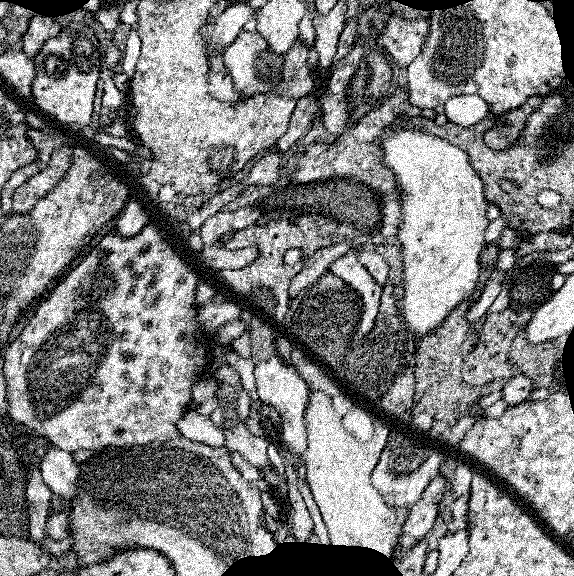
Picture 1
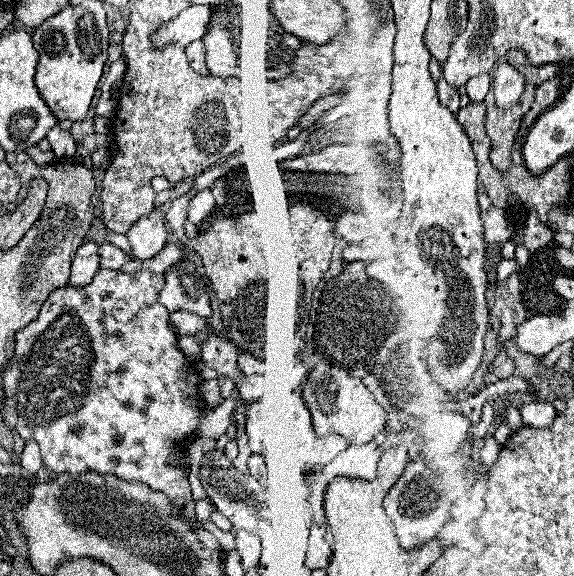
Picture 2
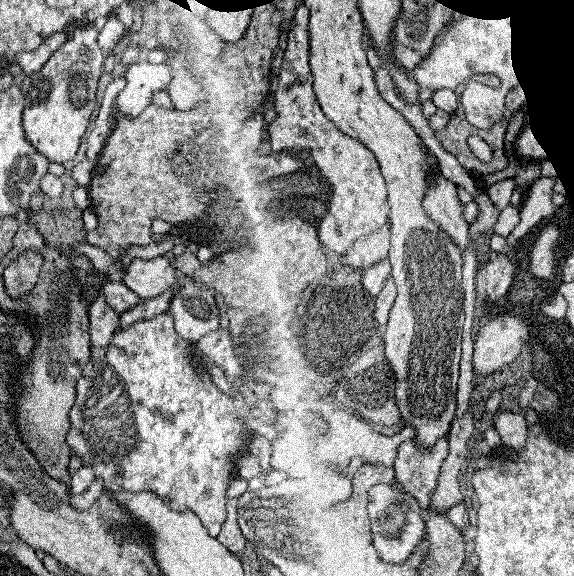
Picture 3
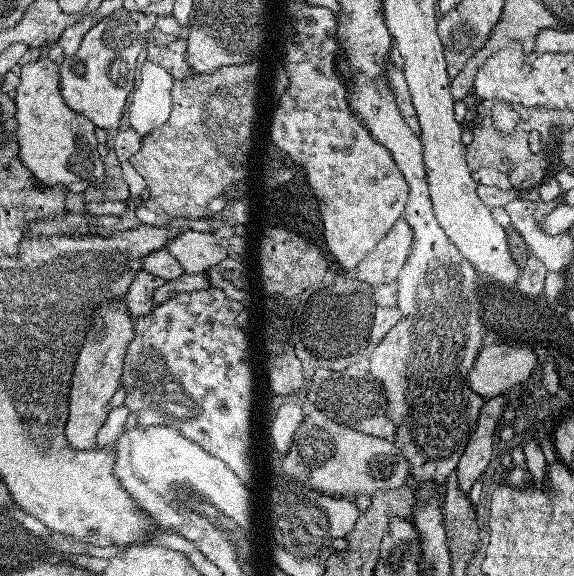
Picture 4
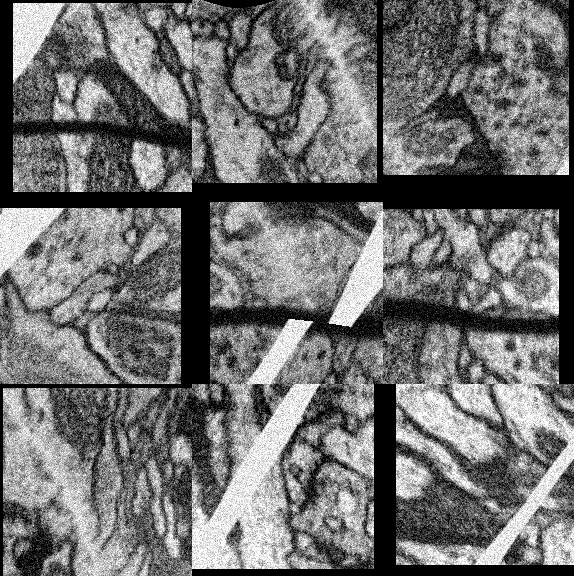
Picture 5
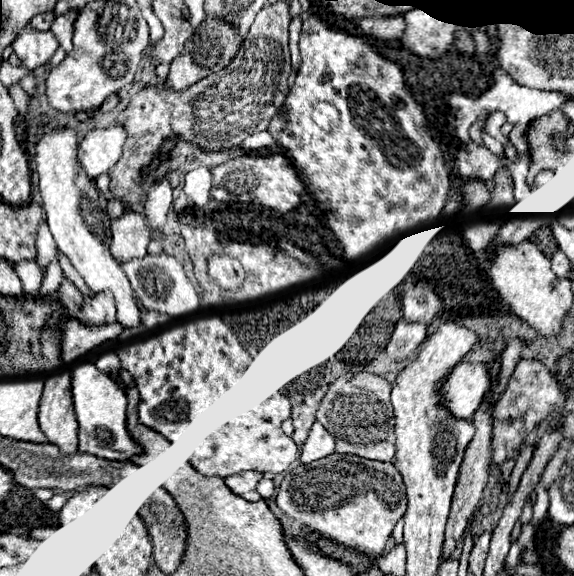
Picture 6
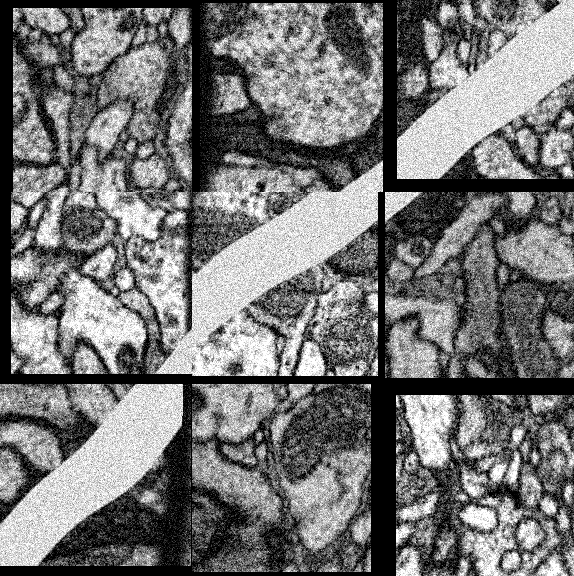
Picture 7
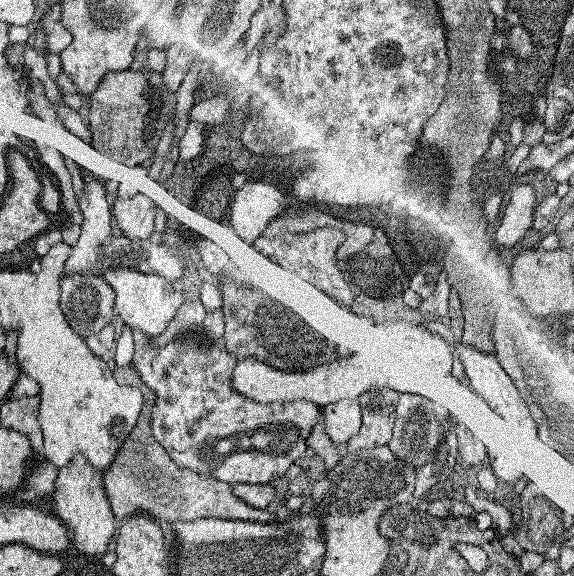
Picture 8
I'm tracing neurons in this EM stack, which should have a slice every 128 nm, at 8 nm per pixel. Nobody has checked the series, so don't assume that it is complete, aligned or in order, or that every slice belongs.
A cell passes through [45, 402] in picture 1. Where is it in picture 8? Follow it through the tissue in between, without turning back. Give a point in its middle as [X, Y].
[194, 407]

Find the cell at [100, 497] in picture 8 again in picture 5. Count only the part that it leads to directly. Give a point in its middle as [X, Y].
[440, 379]

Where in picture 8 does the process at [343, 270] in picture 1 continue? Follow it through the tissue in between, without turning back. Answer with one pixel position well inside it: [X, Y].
[425, 280]

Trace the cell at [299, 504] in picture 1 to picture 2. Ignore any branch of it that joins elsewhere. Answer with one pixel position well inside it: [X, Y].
[256, 466]

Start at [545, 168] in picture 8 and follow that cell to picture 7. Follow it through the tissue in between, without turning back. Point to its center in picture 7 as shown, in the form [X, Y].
[527, 143]

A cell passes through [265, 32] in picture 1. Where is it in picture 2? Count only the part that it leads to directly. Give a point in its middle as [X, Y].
[309, 14]

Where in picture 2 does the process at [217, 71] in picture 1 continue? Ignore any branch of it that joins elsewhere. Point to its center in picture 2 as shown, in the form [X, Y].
[197, 53]

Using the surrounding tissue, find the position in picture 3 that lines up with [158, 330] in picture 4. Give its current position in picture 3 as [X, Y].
[113, 372]

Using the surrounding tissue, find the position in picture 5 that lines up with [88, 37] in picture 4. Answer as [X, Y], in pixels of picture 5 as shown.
[261, 26]

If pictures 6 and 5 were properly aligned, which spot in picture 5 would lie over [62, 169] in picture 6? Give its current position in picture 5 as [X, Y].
[260, 169]

